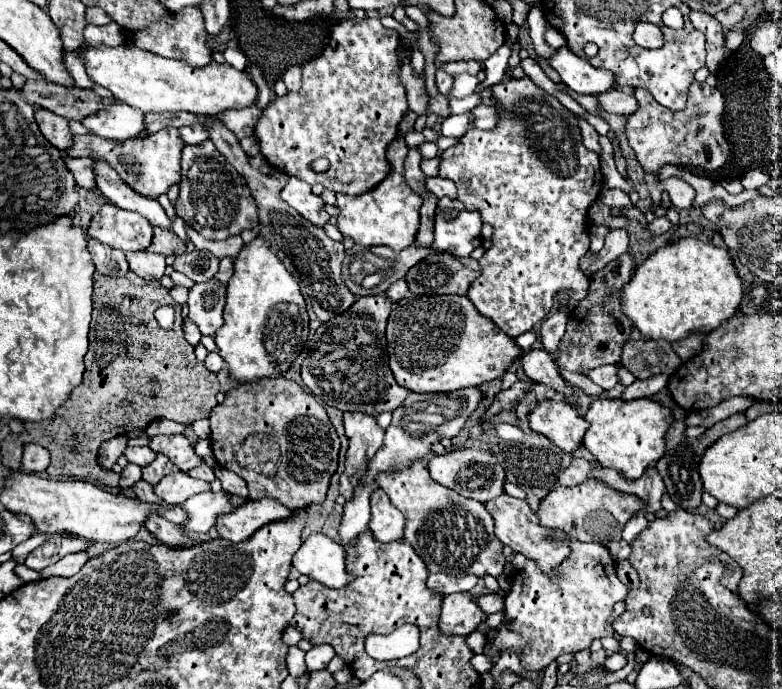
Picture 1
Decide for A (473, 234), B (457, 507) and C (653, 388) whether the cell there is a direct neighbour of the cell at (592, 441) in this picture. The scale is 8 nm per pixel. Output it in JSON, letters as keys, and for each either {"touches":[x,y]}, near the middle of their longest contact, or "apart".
{"A":"apart","B":"apart","C":{"touches":[635,399]}}

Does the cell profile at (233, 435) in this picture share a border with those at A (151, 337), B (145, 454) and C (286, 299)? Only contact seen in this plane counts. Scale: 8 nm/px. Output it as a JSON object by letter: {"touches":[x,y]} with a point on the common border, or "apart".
{"A":{"touches":[211,410]},"B":"apart","C":{"touches":[261,380]}}

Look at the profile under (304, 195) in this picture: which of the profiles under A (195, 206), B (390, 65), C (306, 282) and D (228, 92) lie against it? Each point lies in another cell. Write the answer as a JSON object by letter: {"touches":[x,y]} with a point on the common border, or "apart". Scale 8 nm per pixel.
{"A":"apart","B":{"touches":[300,178]},"C":{"touches":[295,209]},"D":"apart"}

